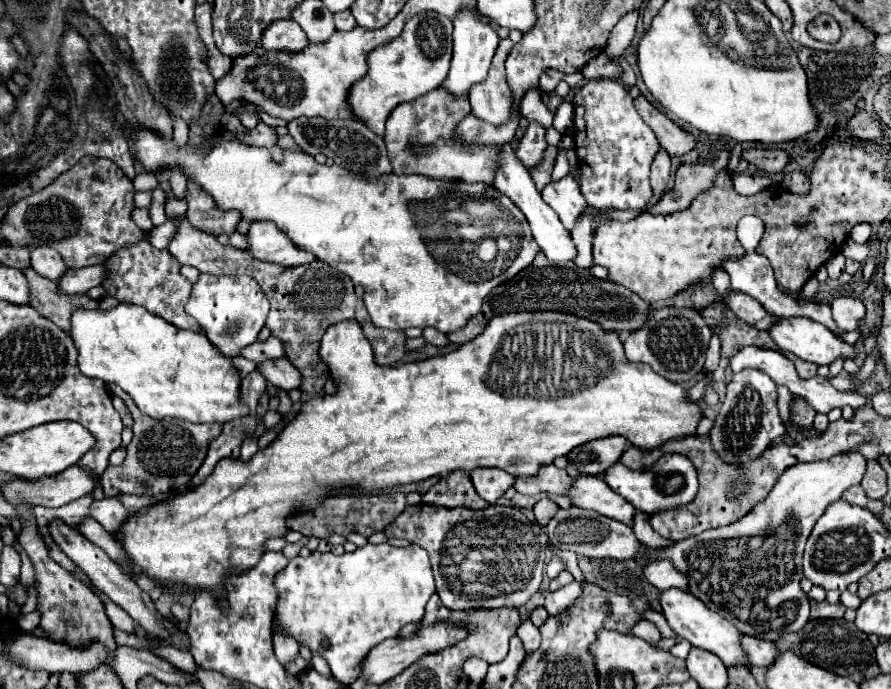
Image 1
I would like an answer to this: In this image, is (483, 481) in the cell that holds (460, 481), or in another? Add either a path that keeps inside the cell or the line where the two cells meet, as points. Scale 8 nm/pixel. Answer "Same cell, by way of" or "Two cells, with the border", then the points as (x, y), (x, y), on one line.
Two cells, with the border (469, 472), (472, 483), (474, 484), (474, 487), (476, 488), (478, 495), (482, 499), (484, 499), (484, 501), (487, 501), (489, 505)

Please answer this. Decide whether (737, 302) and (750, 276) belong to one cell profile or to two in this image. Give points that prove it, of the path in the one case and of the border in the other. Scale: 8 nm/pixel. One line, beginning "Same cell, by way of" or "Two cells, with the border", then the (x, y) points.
Two cells, with the border (732, 290), (741, 291), (750, 297), (754, 297), (756, 301), (762, 304), (766, 311), (773, 313), (778, 318)

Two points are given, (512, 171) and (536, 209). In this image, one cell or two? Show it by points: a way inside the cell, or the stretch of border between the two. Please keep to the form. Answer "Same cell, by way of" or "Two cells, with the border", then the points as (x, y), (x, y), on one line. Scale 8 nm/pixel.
Same cell, by way of (527, 190)

